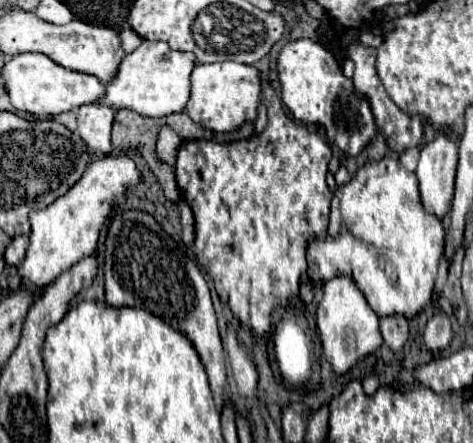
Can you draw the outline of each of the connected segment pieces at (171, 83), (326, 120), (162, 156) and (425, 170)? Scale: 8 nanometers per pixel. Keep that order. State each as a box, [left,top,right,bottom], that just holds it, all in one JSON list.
[[97,40,195,118],[277,40,377,156],[157,126,181,166],[417,132,457,218]]

